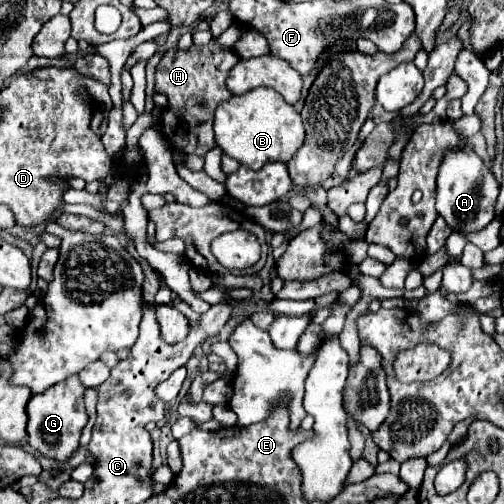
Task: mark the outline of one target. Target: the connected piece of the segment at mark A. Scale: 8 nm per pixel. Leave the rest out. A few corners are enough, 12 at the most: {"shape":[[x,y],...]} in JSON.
{"shape":[[465,140],[443,156],[439,214],[475,232],[495,218],[499,184]]}

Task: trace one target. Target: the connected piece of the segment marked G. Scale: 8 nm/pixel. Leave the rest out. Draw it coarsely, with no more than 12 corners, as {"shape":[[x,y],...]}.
{"shape":[[79,378],[27,404],[29,444],[65,462],[87,424]]}

